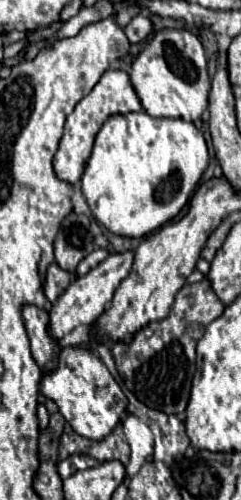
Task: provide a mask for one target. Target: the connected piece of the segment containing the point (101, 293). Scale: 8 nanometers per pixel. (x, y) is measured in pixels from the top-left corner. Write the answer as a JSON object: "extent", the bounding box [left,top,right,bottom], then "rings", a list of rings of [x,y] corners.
{"extent":[49,251,135,341],"rings":[[[123,251],[123,253],[113,253],[109,255],[105,261],[101,261],[97,267],[93,267],[87,275],[83,277],[77,277],[69,287],[67,291],[57,299],[57,303],[53,305],[53,309],[49,311],[49,317],[51,317],[51,325],[49,325],[49,331],[51,335],[61,341],[67,333],[71,333],[77,325],[91,325],[97,315],[101,315],[101,311],[107,307],[107,303],[111,301],[117,285],[129,275],[131,271],[131,265],[133,265],[133,257],[135,253],[133,251]]]}

